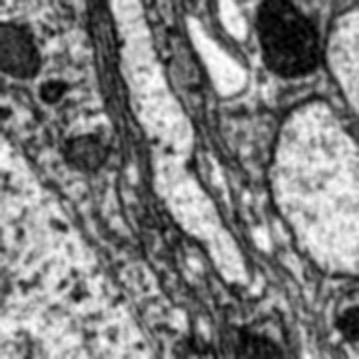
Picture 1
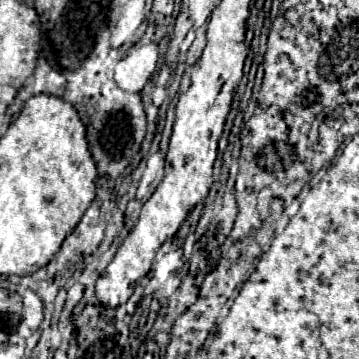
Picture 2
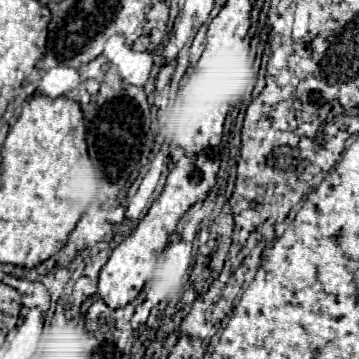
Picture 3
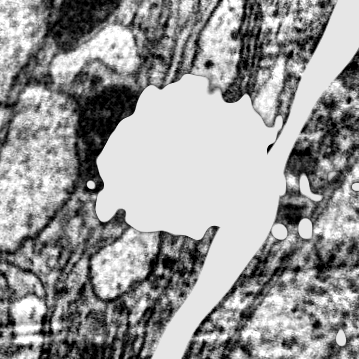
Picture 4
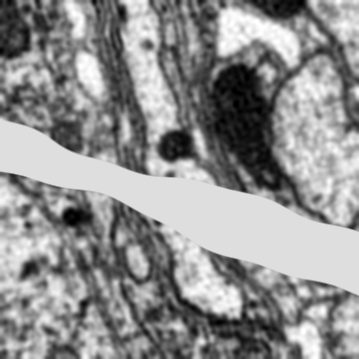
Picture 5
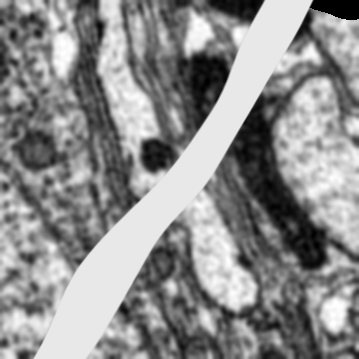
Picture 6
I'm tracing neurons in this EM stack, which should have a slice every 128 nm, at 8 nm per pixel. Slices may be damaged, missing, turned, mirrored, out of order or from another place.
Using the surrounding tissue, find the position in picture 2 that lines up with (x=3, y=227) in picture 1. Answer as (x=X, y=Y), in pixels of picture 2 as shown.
(x=355, y=227)

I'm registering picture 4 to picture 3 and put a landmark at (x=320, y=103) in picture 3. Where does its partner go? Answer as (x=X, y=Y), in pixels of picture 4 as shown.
(x=329, y=108)

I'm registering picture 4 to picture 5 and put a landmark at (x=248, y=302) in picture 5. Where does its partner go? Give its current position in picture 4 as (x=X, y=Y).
(x=93, y=274)

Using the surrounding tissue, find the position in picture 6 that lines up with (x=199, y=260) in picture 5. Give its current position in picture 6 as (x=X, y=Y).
(x=226, y=242)

